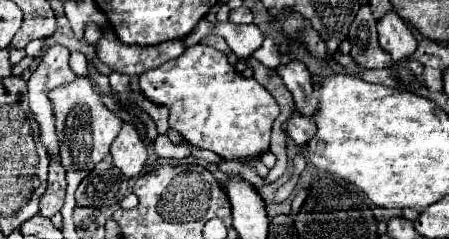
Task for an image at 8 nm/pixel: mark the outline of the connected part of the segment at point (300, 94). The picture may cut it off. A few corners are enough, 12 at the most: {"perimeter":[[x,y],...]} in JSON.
{"perimeter":[[301,62],[277,68],[287,90],[295,110],[313,116],[319,98],[311,74]]}

